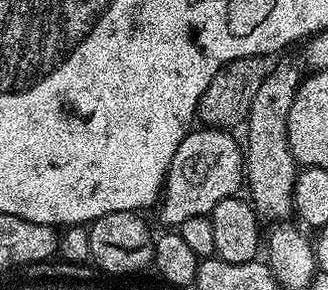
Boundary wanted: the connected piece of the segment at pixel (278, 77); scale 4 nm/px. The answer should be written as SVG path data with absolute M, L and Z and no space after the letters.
M280 60L268 69L268 76L262 82L254 103L250 106L250 114L246 121L248 128L248 144L246 140L246 188L252 191L251 203L261 217L273 216L273 221L284 222L293 215L292 191L298 165L290 150L288 123L290 122L290 106L294 102L294 94L300 89L302 79L301 65L292 60Z

